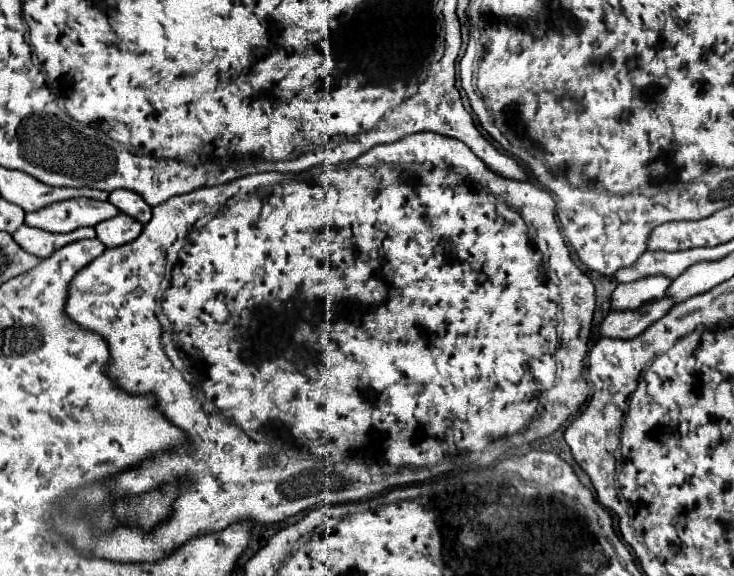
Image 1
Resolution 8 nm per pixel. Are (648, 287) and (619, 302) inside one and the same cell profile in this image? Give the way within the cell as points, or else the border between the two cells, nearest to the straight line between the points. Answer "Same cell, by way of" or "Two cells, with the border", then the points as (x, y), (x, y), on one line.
Same cell, by way of (633, 294)

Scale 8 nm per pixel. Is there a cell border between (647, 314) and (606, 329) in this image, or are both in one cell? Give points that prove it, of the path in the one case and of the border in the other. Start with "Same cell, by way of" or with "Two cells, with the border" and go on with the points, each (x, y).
Same cell, by way of (630, 332)

